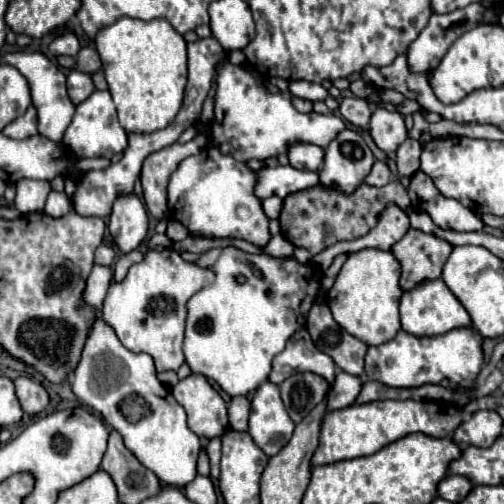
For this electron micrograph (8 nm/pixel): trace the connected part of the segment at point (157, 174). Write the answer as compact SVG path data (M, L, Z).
M199 134L195 140L187 144L171 144L153 154L149 154L143 162L141 170L141 184L143 184L143 198L147 210L157 218L167 218L167 182L171 172L179 166L179 162L187 156L199 154L205 146L205 138Z

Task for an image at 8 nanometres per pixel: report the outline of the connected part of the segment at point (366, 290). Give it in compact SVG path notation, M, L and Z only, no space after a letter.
M365 248L359 252L351 252L347 262L343 264L333 288L327 292L327 304L333 312L335 322L359 338L365 344L385 344L395 338L401 330L399 322L399 302L403 290L399 286L401 266L391 252Z

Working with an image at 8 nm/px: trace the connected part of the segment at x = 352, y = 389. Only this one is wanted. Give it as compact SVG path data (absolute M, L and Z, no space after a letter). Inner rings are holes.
M339 372L337 378L335 378L335 384L329 392L329 404L327 408L329 410L339 410L339 408L347 408L351 406L359 392L363 388L363 382L359 376L353 376L353 374L347 374L347 372Z

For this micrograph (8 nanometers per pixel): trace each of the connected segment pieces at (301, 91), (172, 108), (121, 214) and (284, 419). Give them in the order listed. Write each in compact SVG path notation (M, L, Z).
M297 80L297 82L291 82L289 84L289 90L293 96L299 96L299 98L305 98L305 100L325 100L329 96L329 92L321 86L321 84L315 84L315 82L307 82L307 80Z
M119 18L95 38L109 92L117 106L119 122L127 132L153 132L165 128L179 112L187 84L187 42L165 20L141 22Z
M119 196L113 204L109 232L121 254L135 250L147 234L147 212L143 202L135 196Z
M271 382L261 384L251 398L251 416L247 430L255 444L267 456L275 456L289 442L293 430L295 424L281 402L279 386Z

